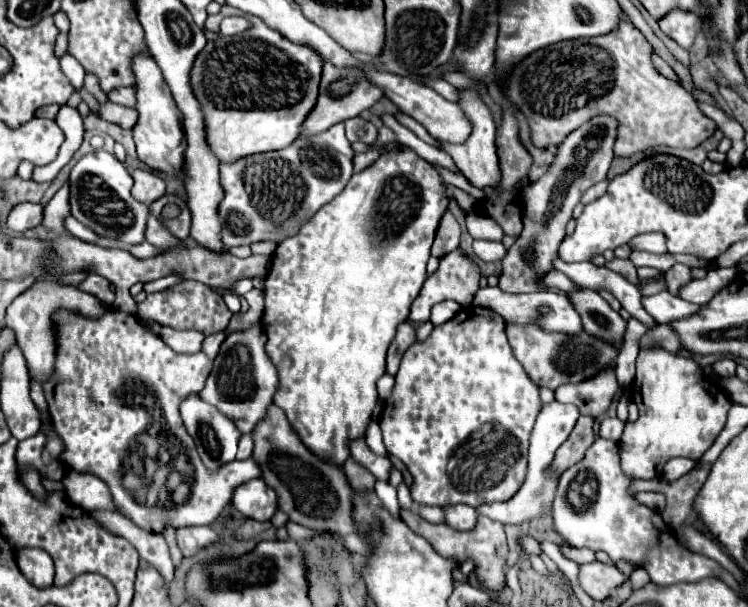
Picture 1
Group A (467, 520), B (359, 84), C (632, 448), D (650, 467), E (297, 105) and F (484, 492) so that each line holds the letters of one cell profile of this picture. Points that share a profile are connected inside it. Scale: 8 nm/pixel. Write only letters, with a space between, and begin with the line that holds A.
A
B
C D
E
F

